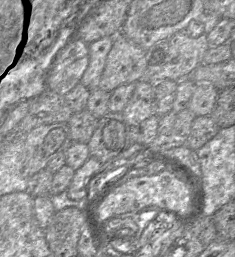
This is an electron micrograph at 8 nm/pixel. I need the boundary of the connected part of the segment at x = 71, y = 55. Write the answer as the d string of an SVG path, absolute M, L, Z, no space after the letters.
M78 38L61 52L50 76L50 93L64 96L73 90L82 79L89 64L89 44Z

